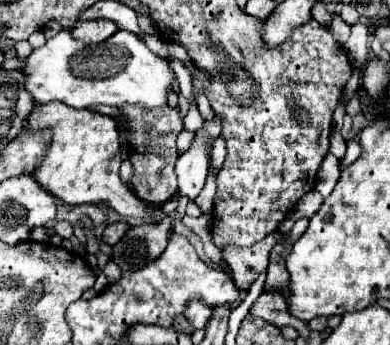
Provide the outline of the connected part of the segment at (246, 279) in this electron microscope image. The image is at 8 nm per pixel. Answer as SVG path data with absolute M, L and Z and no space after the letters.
M274 232L250 248L240 248L240 246L226 248L226 252L222 252L222 260L232 268L232 278L236 286L240 286L242 290L248 290L248 286L252 286L256 276L266 272L270 250L282 240L284 240L284 234Z

